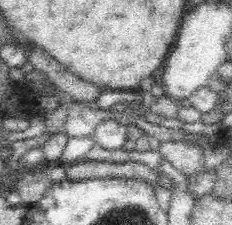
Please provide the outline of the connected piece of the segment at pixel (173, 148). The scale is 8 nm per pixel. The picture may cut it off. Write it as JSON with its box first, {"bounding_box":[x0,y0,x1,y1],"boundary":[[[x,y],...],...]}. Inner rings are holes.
{"bounding_box":[159,139,204,179],"boundary":[[[170,139],[159,143],[159,152],[163,155],[163,159],[168,160],[178,171],[186,174],[188,179],[204,172],[202,150],[198,145],[190,145],[185,140]]]}

